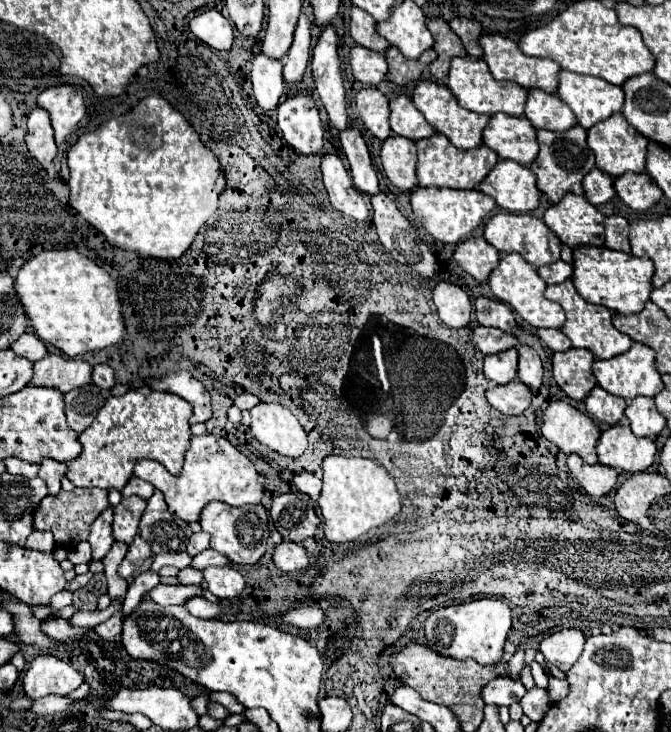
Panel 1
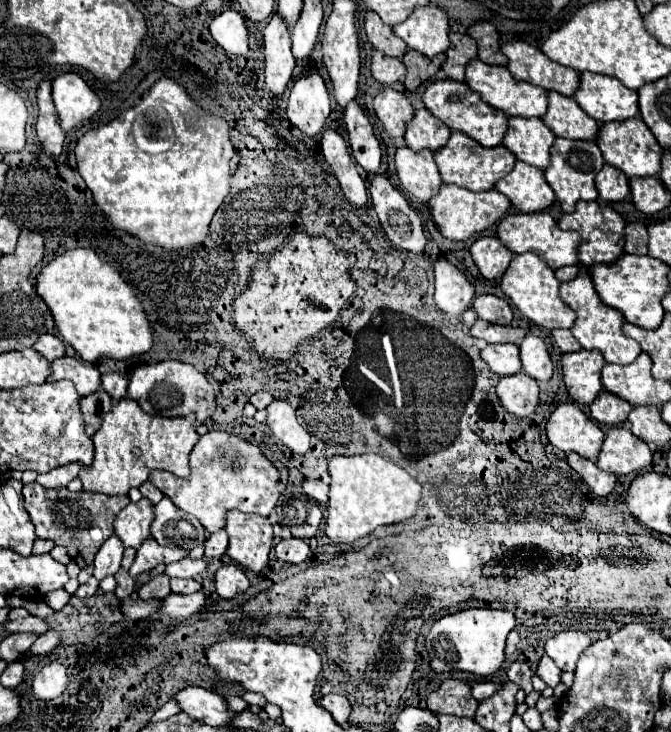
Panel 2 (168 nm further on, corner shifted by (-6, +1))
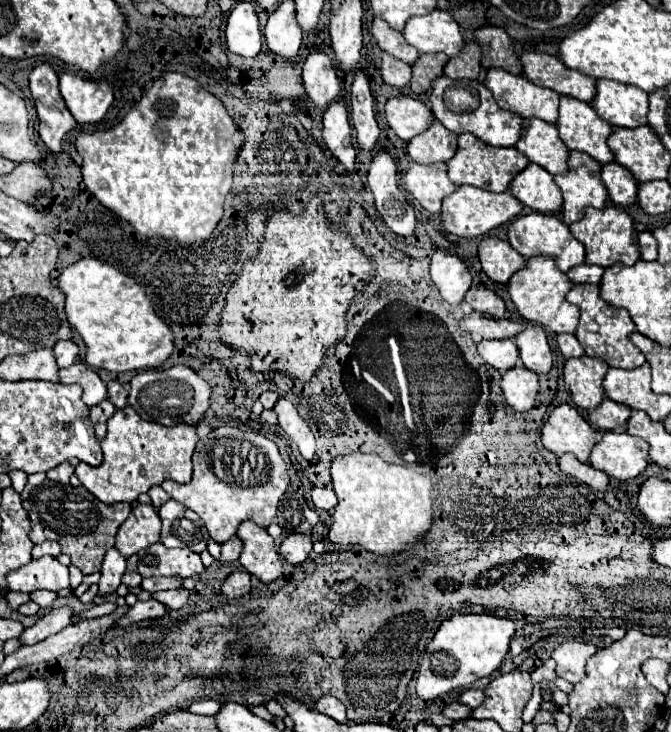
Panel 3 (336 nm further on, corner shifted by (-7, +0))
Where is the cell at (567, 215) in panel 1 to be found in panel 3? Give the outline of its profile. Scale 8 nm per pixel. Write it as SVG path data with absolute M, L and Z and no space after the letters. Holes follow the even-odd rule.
M608 206L608 208L602 208L602 210L596 210L596 208L586 210L582 220L578 220L576 224L570 224L570 232L574 234L576 240L580 240L584 244L588 264L608 268L616 262L622 262L622 264L632 266L632 262L636 262L640 258L632 218L622 208Z

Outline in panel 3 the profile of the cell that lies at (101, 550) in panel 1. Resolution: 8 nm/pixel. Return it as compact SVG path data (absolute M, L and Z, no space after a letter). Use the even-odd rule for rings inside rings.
M108 550L108 554L104 556L102 562L102 570L100 570L100 582L98 582L98 594L110 594L120 586L120 578L126 570L126 558L116 550Z

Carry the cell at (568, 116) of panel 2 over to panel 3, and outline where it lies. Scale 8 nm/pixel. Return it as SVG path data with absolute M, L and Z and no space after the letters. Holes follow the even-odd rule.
M560 96L560 116L556 120L556 128L568 148L582 150L600 164L614 160L614 154L606 144L612 126L602 122L590 104Z

